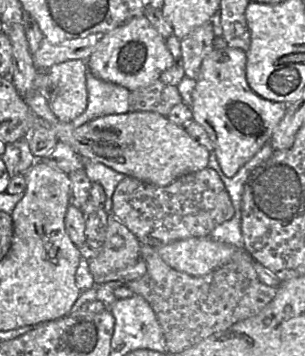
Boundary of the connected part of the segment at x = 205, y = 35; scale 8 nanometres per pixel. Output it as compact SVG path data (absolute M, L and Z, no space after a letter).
M208 21L181 40L181 56L177 62L181 63L183 67L184 76L198 79L202 62L213 49L214 39L214 25L212 21Z

